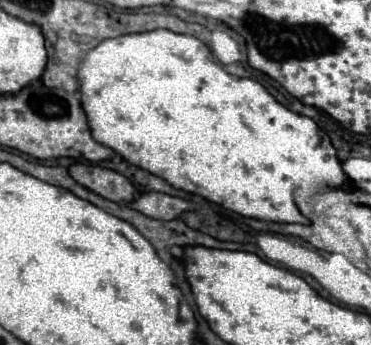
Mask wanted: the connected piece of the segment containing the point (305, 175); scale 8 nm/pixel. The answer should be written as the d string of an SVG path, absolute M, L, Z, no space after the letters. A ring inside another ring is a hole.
M155 29L155 31L131 33L131 35L121 35L115 39L105 39L97 47L93 47L91 51L85 53L85 57L81 59L79 71L77 71L77 81L79 81L79 93L81 93L81 107L85 109L85 117L89 121L89 129L91 129L95 141L113 149L129 163L165 179L175 189L183 189L187 193L197 193L239 215L263 219L263 221L275 221L275 223L307 223L307 219L301 215L301 211L297 209L297 205L293 201L293 189L297 185L327 183L331 187L349 187L349 181L347 181L345 173L341 171L341 161L337 159L337 153L335 153L329 137L317 127L317 123L313 119L293 113L287 107L283 107L281 103L277 103L265 91L265 87L261 83L257 83L253 79L237 79L237 77L229 75L219 63L215 63L209 47L203 41L199 41L197 37L173 33L169 29Z

